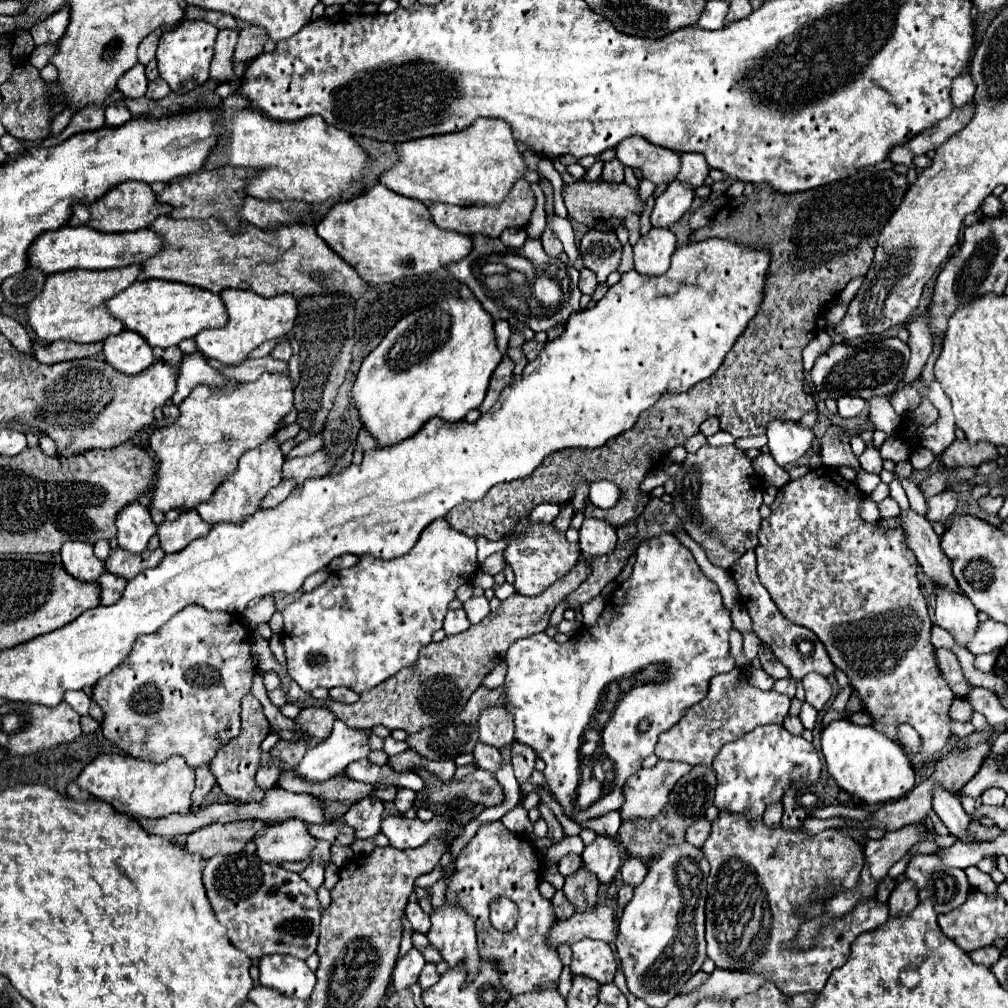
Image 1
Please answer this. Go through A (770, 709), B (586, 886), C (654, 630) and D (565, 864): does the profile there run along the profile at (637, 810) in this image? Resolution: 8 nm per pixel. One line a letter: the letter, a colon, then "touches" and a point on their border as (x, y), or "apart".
A: touches (677, 760)
B: apart
C: touches (622, 787)
D: apart

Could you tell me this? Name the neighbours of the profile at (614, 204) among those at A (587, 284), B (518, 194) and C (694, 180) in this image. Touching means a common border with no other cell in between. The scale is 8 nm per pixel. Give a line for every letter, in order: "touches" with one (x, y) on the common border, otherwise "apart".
A: apart
B: apart
C: apart

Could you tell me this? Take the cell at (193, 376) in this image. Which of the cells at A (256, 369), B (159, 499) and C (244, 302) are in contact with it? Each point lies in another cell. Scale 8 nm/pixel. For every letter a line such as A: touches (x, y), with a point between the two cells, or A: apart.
A: touches (227, 379)
B: touches (209, 387)
C: touches (202, 354)

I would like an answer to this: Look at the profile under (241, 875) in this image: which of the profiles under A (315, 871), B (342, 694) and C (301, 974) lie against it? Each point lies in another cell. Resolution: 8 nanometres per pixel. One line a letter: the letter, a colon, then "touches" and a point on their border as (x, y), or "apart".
A: touches (307, 882)
B: apart
C: touches (281, 953)

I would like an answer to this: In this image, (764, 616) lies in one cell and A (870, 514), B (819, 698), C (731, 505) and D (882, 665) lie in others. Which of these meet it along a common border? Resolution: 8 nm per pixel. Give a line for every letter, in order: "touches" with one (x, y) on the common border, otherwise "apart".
A: apart
B: touches (813, 672)
C: touches (740, 557)
D: touches (786, 617)

